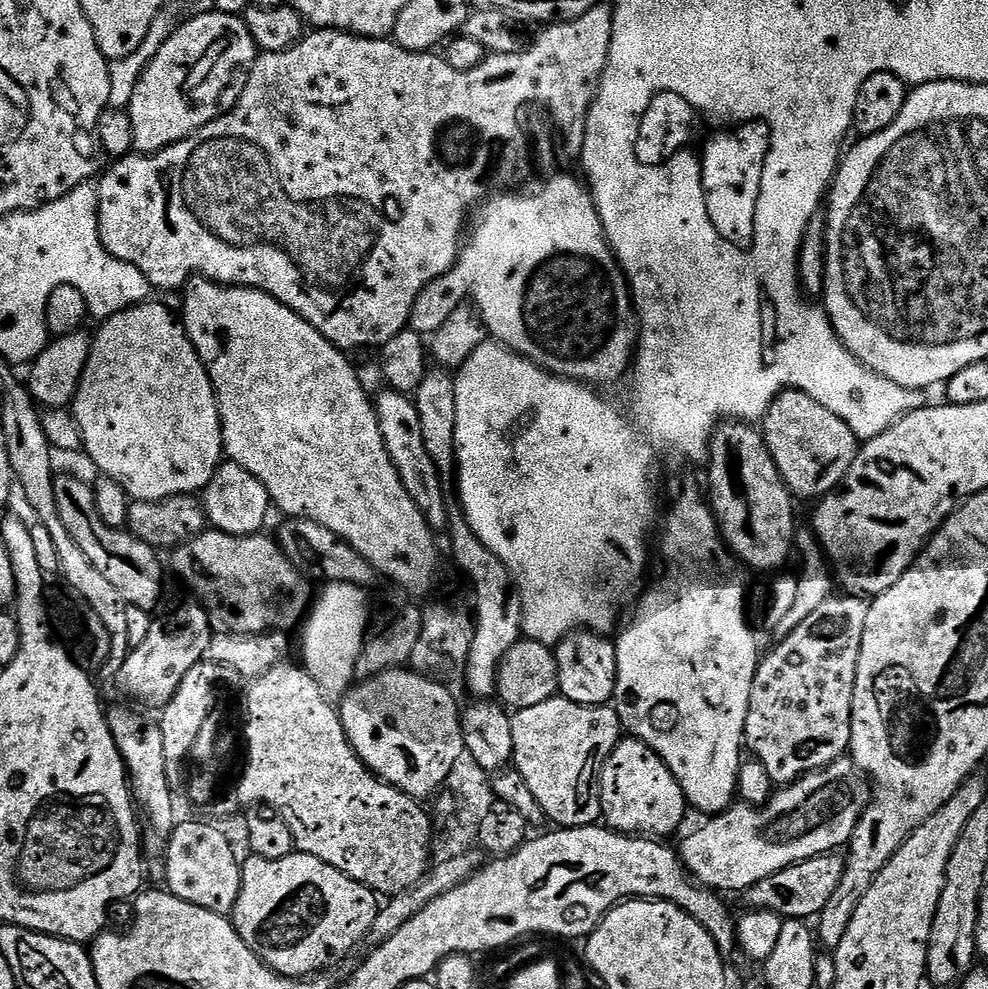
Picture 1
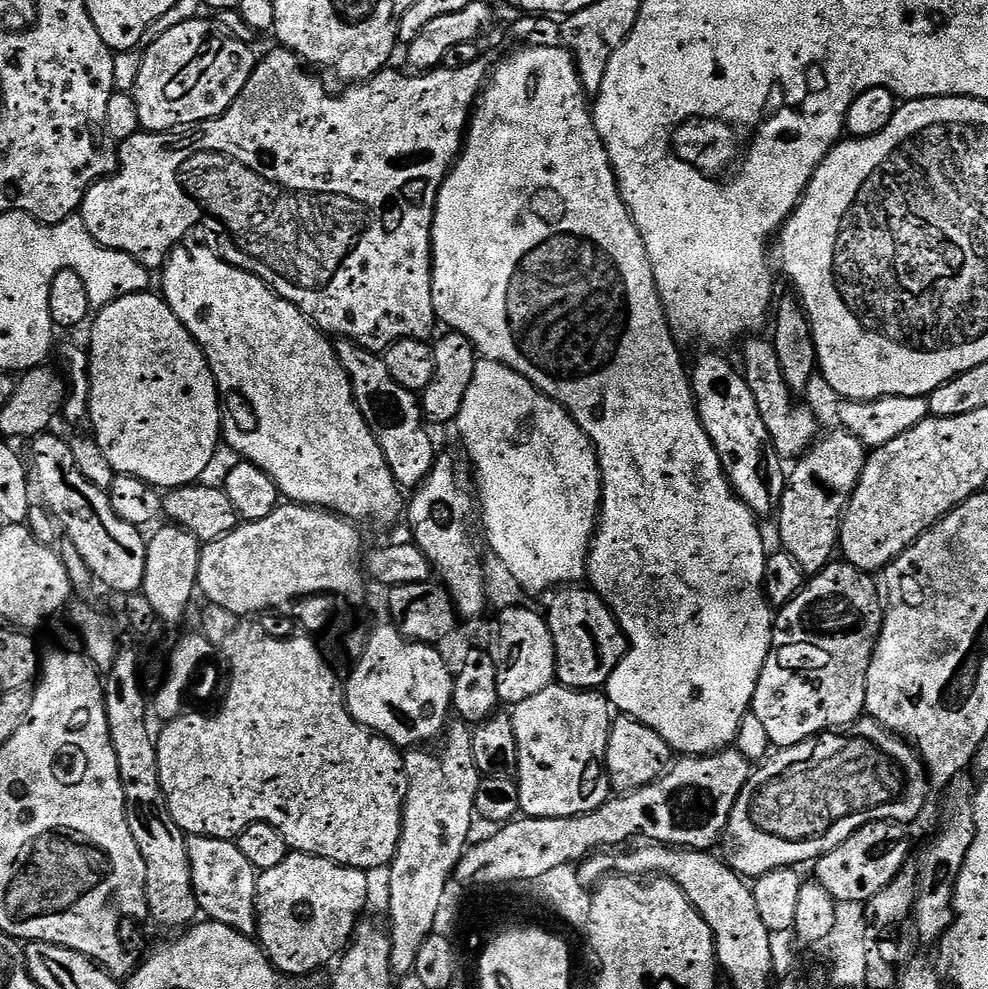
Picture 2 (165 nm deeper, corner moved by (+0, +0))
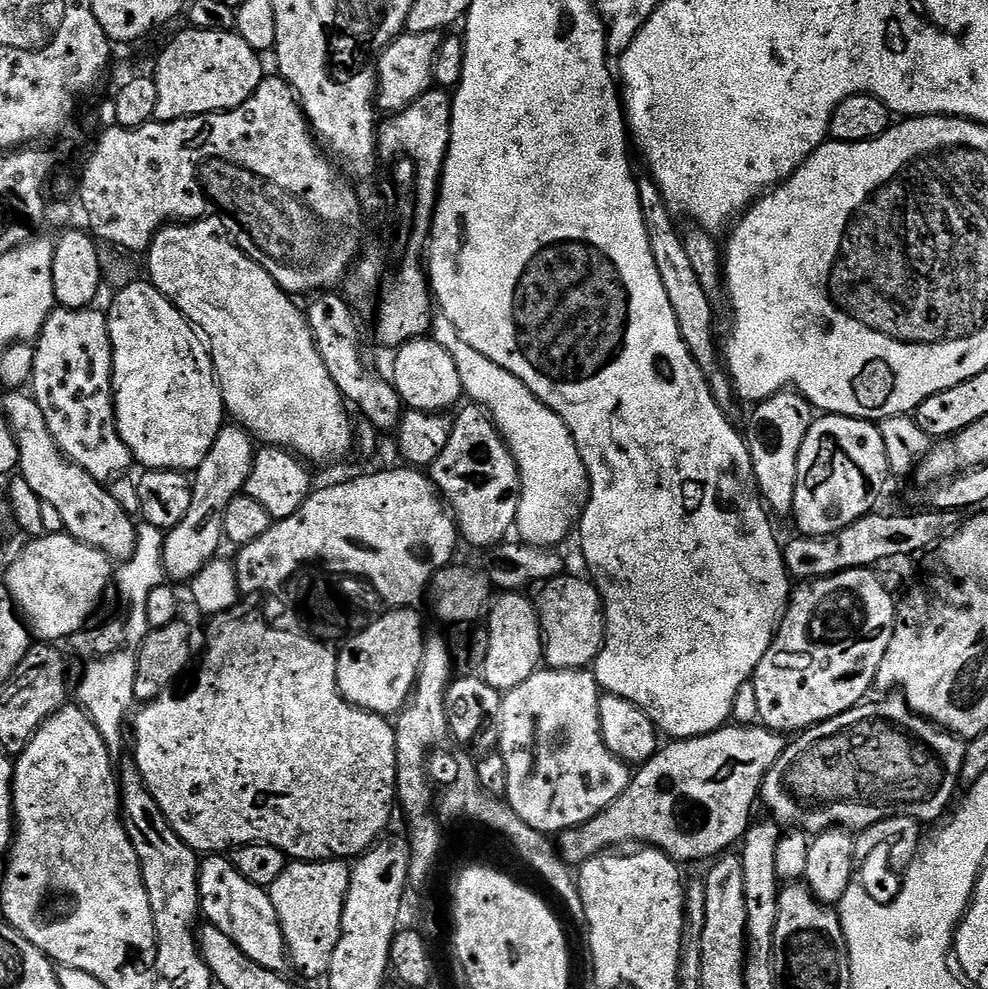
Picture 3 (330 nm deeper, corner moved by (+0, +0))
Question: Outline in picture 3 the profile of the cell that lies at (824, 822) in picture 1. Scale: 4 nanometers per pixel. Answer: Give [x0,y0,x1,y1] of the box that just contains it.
[760,695,965,834]

